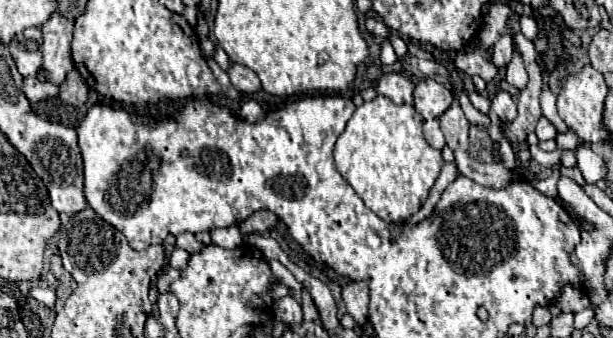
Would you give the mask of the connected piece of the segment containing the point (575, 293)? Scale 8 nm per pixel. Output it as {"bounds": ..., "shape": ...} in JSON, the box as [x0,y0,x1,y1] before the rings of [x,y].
{"bounds":[555,287,591,313],"shape":[[[563,287],[563,289],[561,289],[561,295],[559,295],[557,301],[555,301],[555,305],[557,305],[563,313],[567,313],[567,311],[577,313],[577,311],[587,309],[591,303],[589,303],[589,299],[583,295],[583,291],[573,289],[573,287]]]}

